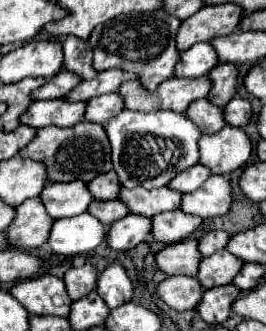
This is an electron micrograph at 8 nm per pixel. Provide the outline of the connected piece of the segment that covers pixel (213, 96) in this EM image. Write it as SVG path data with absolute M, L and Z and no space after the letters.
M219 63L211 73L213 89L209 93L209 101L225 107L237 93L237 83L239 83L239 69L235 63Z

